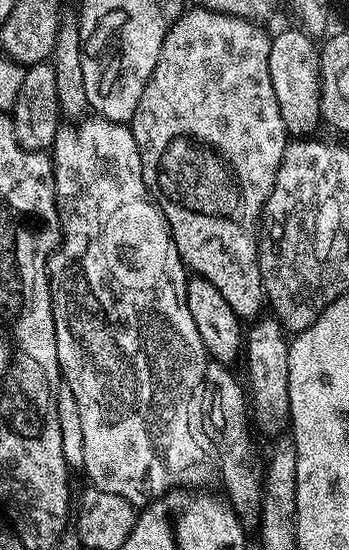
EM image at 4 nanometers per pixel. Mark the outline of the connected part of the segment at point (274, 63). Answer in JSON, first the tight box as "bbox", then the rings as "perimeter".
{"bbox":[270,26,321,138],"perimeter":[[[291,26],[285,32],[275,33],[270,46],[270,78],[274,82],[274,98],[278,98],[278,110],[282,114],[284,128],[289,137],[308,138],[316,127],[321,127],[320,115],[320,48],[313,37],[301,32],[299,27]]]}

